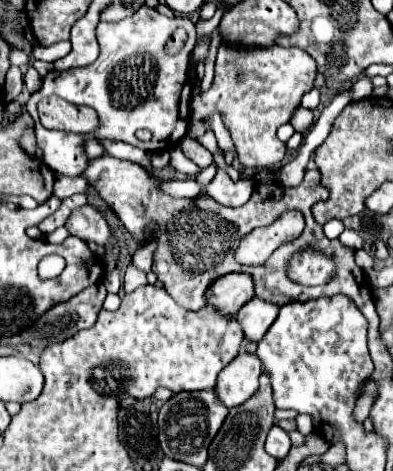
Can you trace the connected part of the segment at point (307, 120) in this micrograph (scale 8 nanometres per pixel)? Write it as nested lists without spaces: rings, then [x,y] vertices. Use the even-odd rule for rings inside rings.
[[[299,106],[295,110],[289,122],[294,127],[296,132],[306,132],[314,123],[313,112],[309,109]]]

